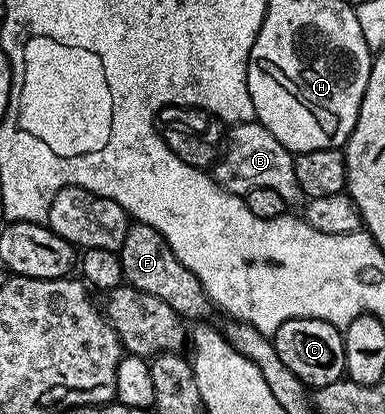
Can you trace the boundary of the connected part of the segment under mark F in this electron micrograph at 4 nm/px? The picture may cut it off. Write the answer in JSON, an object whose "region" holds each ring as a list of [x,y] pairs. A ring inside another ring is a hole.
{"region":[[[138,223],[132,224],[127,230],[125,243],[119,248],[118,254],[123,264],[124,282],[134,287],[134,289],[139,289],[149,295],[157,295],[157,299],[169,303],[169,307],[173,307],[173,311],[184,319],[190,319],[190,317],[203,319],[206,318],[203,316],[205,316],[207,312],[212,312],[213,306],[211,300],[207,298],[207,293],[203,290],[203,285],[197,279],[197,275],[193,275],[193,271],[189,271],[189,267],[185,267],[185,263],[181,263],[177,259],[177,255],[173,255],[169,243],[153,227],[140,225]]]}

